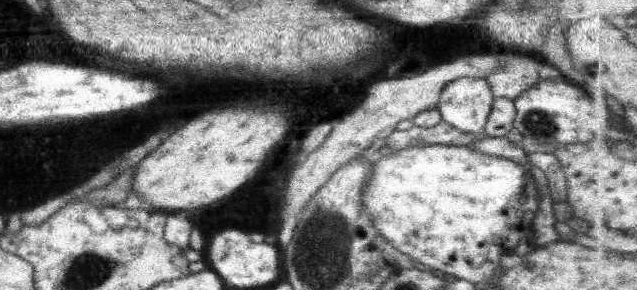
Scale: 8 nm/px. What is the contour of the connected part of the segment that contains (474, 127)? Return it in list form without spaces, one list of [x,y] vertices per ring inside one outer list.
[[[460,77],[445,85],[436,110],[457,132],[479,134],[489,115],[493,96],[484,77]]]

